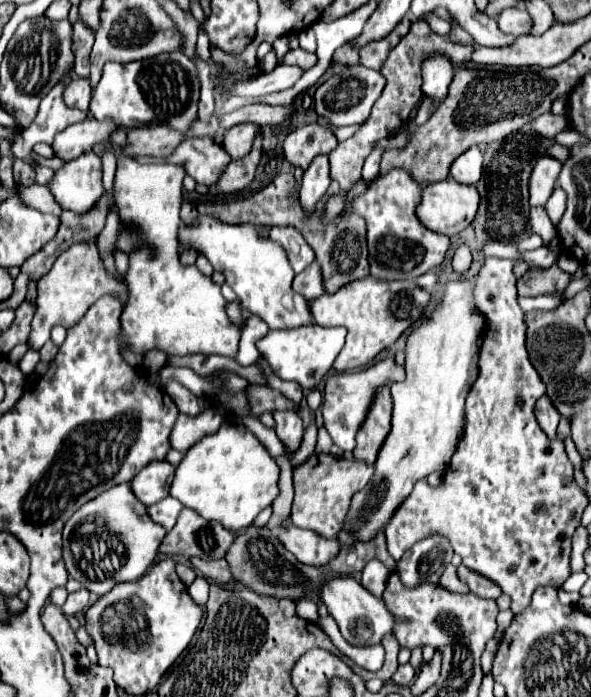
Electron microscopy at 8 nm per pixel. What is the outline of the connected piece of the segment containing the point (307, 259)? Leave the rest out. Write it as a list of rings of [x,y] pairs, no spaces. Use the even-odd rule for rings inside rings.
[[[272,225],[270,239],[280,243],[286,249],[288,259],[290,259],[290,267],[294,269],[294,273],[300,273],[302,269],[306,269],[312,263],[314,251],[296,227],[292,227],[292,225]]]

